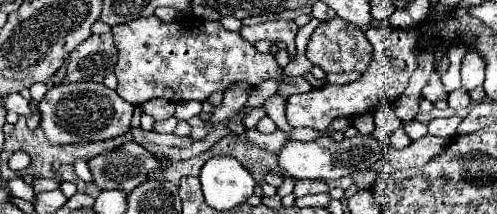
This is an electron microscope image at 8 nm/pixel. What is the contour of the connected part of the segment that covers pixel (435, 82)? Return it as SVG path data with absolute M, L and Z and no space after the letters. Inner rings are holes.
M431 72L429 82L421 92L421 98L429 100L429 102L437 102L437 100L447 99L447 96L448 93L444 90L443 84L441 84L441 76L437 72Z

